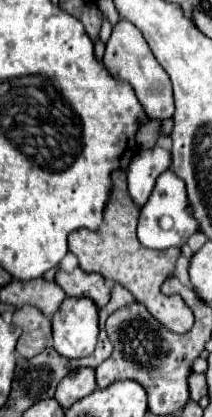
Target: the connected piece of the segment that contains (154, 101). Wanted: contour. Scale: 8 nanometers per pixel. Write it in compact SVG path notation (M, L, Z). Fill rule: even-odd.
M119 21L115 27L113 27L113 33L111 33L111 39L105 47L105 57L103 57L103 63L107 67L107 71L119 79L119 81L127 81L135 93L137 93L137 99L139 103L143 105L143 111L147 115L147 119L157 119L157 121L163 121L163 119L171 119L173 117L173 91L171 91L171 81L167 77L167 73L161 69L161 65L157 63L157 59L153 57L147 41L143 39L141 31L131 25L129 21Z

